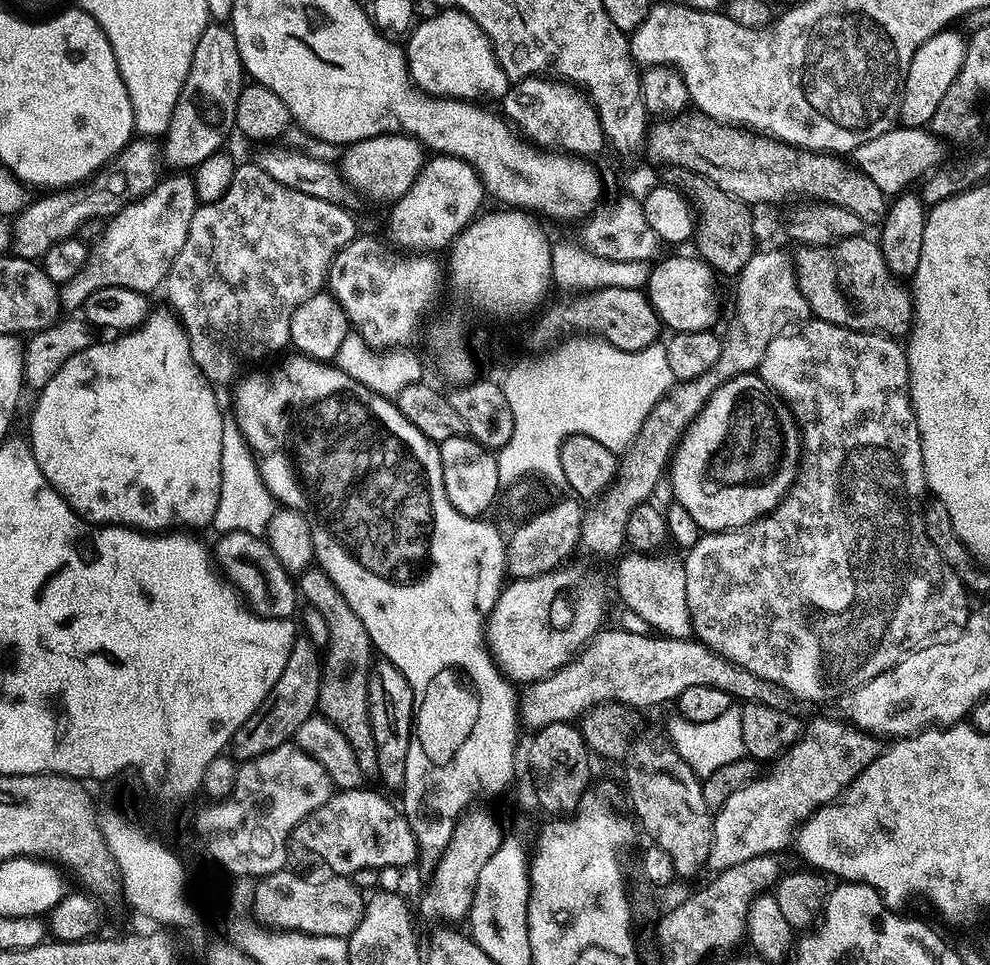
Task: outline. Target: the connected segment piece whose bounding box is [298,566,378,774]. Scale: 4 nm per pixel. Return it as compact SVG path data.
M319 566L309 567L299 577L298 592L303 599L304 596L308 599L307 607L316 608L326 618L329 631L329 642L322 656L319 715L325 716L346 736L361 764L361 770L365 774L375 773L378 768L376 747L368 713L368 675L374 663L372 639L366 634L366 626L362 626L362 618L358 618L358 614L350 610L350 602L342 598L342 590L330 582Z

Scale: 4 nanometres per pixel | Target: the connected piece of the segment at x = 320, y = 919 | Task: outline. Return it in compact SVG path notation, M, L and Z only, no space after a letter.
M288 871L271 872L255 885L255 915L276 930L304 932L306 935L351 936L366 911L366 896L351 884L353 881L332 874L327 877L329 880L315 884L296 872Z

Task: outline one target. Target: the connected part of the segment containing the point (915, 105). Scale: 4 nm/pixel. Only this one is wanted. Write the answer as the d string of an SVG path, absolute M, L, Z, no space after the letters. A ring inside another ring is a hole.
M945 30L934 34L910 58L910 70L904 79L902 99L899 101L899 123L905 128L923 128L931 125L934 118L934 110L938 110L938 102L942 102L946 90L950 90L950 82L958 76L958 70L962 68L964 61L965 37L959 36L953 30Z

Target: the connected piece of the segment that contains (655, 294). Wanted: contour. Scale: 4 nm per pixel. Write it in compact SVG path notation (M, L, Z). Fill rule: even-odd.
M668 256L661 264L653 263L648 274L648 301L660 315L661 325L672 332L706 332L716 320L717 277L710 265L692 256Z

